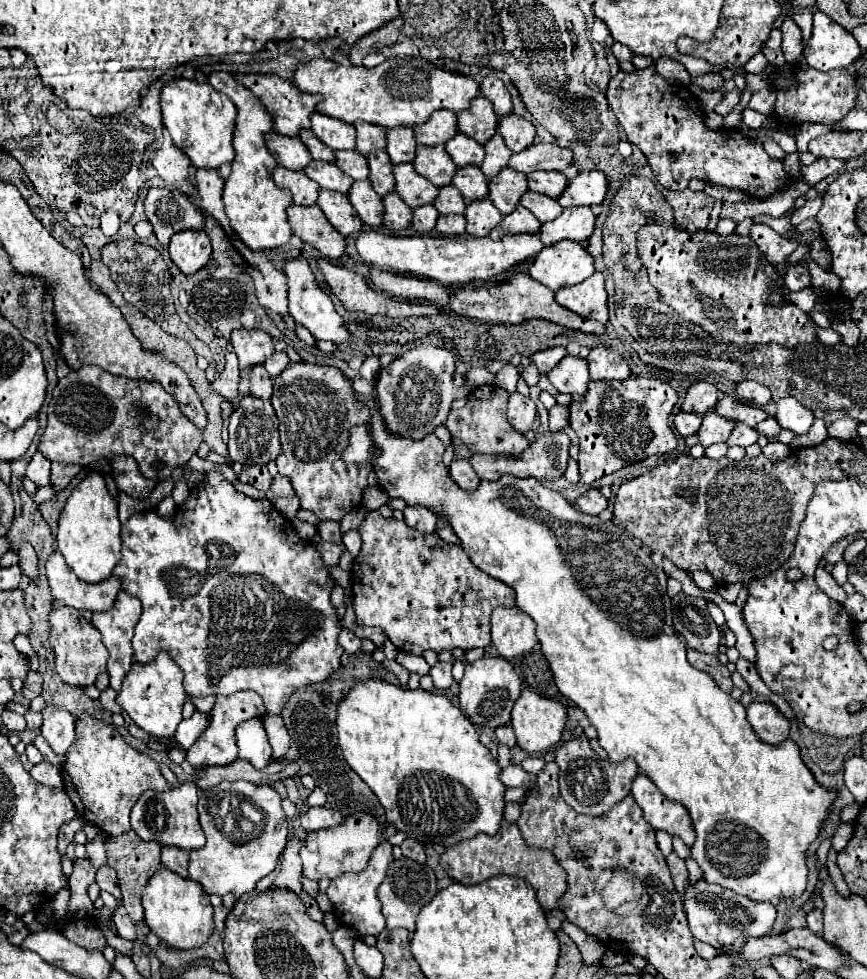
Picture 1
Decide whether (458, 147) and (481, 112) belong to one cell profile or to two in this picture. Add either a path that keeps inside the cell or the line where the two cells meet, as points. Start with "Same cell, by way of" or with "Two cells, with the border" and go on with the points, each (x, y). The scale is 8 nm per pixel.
Two cells, with the border (459, 132), (463, 133), (464, 135), (467, 135), (468, 137), (472, 137), (474, 141), (477, 141), (478, 143), (480, 143), (480, 145), (484, 146)

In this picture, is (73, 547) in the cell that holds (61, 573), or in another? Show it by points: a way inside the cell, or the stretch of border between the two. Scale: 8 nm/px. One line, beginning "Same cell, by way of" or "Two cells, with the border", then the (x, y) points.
Two cells, with the border (56, 549), (64, 556), (68, 567), (74, 571), (76, 577), (79, 577), (86, 583), (100, 583), (100, 581), (105, 581), (112, 575)

